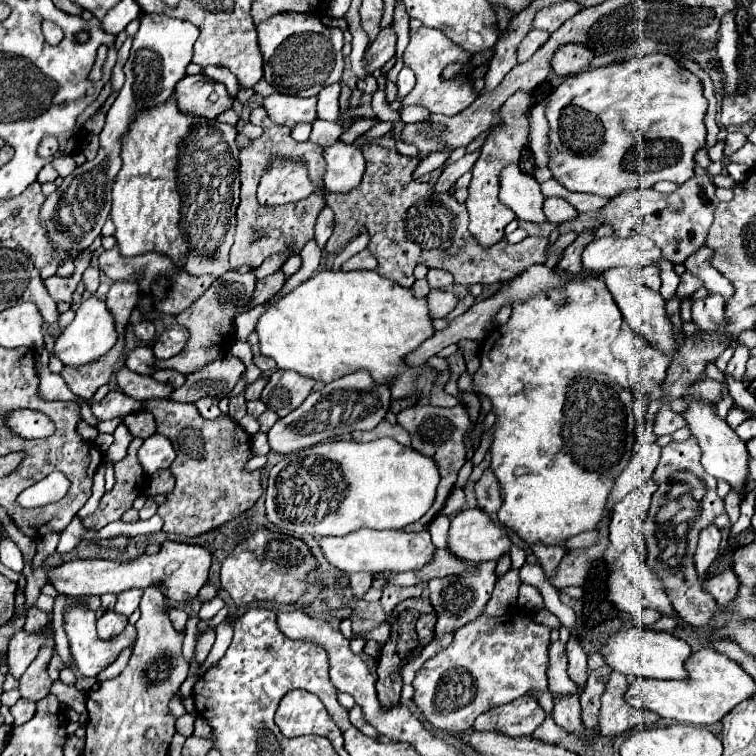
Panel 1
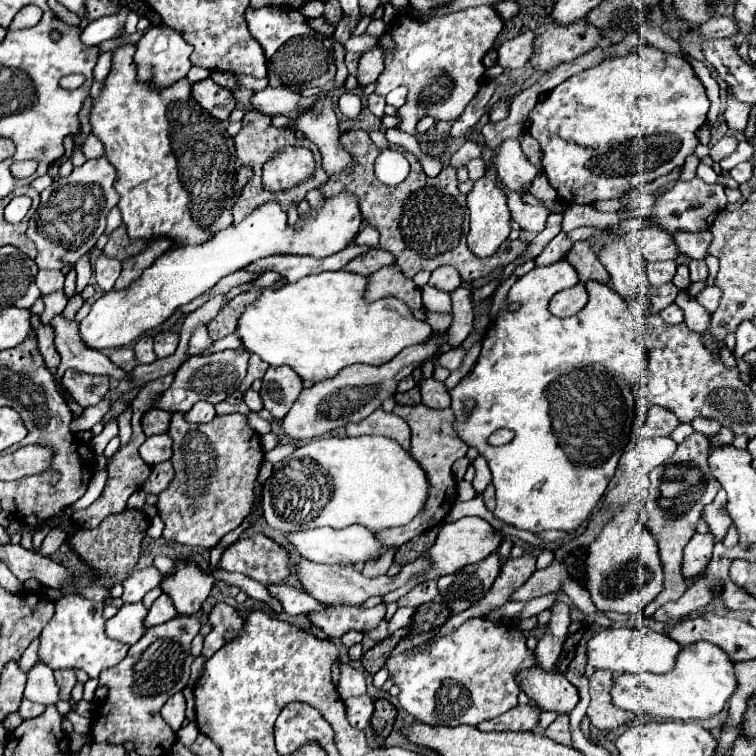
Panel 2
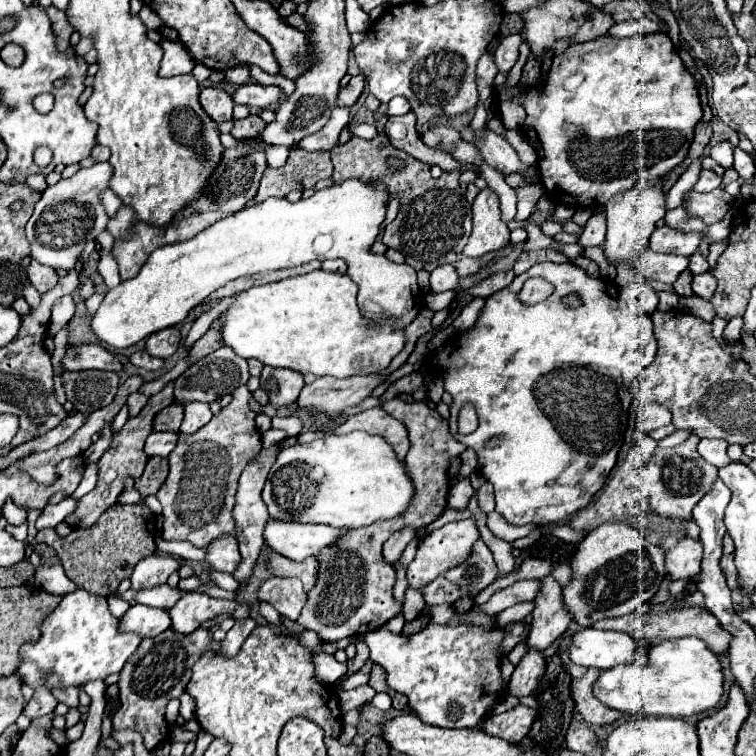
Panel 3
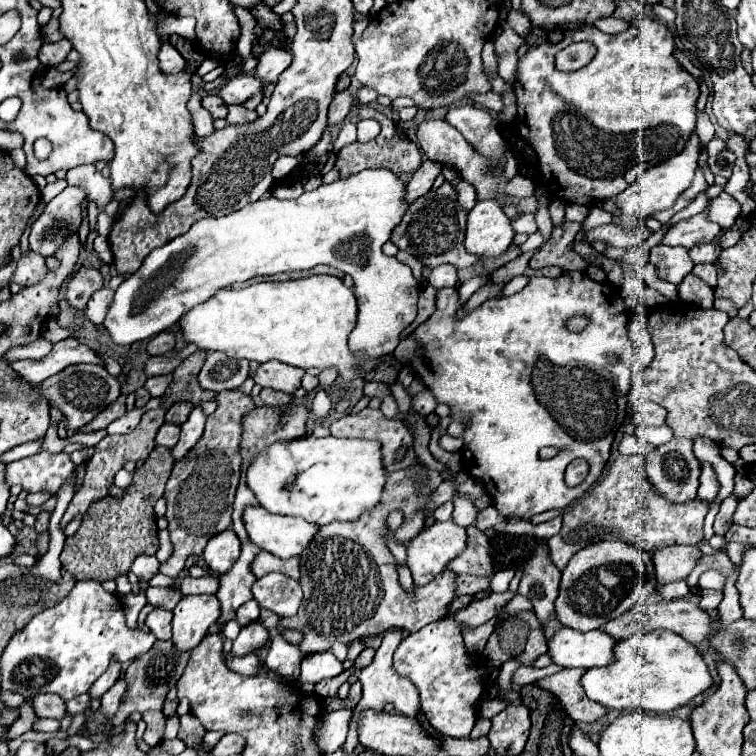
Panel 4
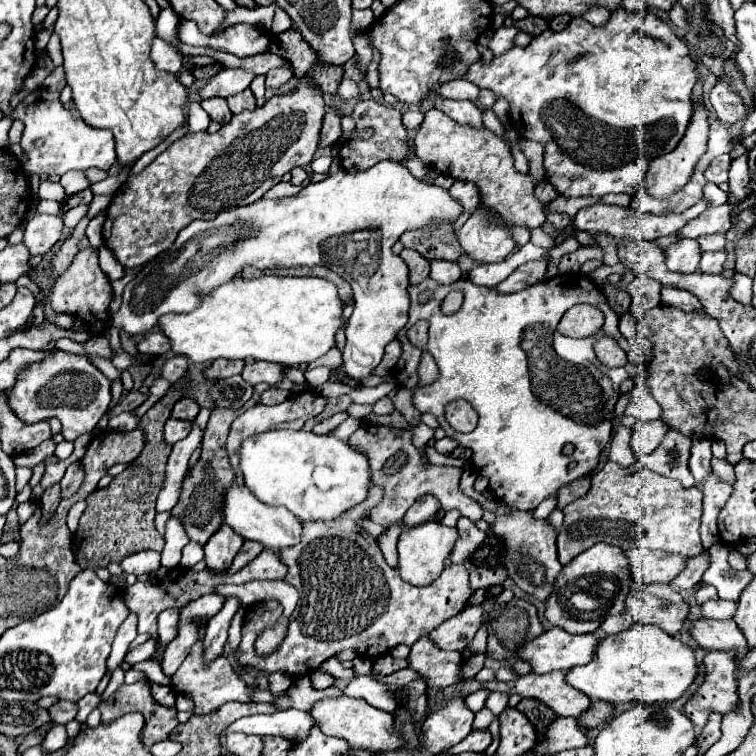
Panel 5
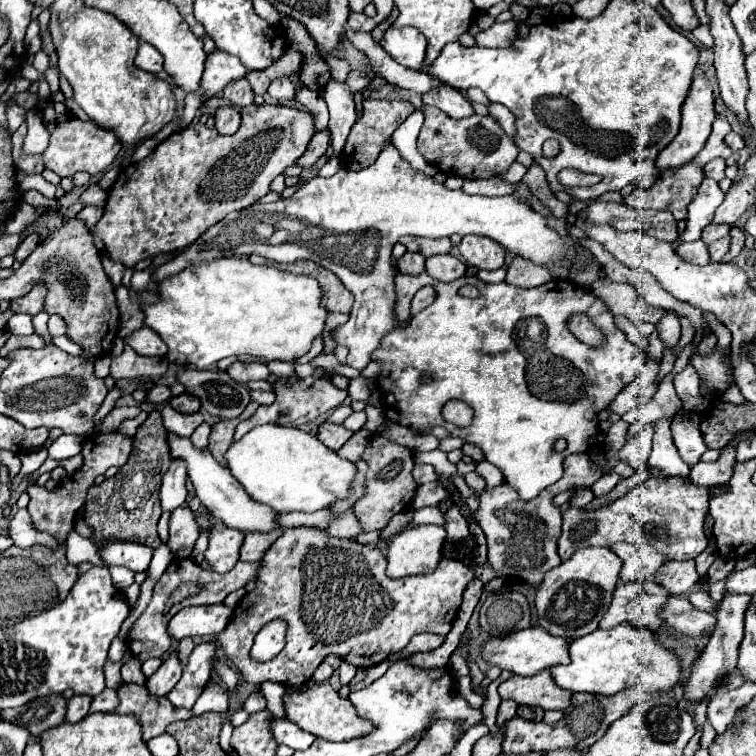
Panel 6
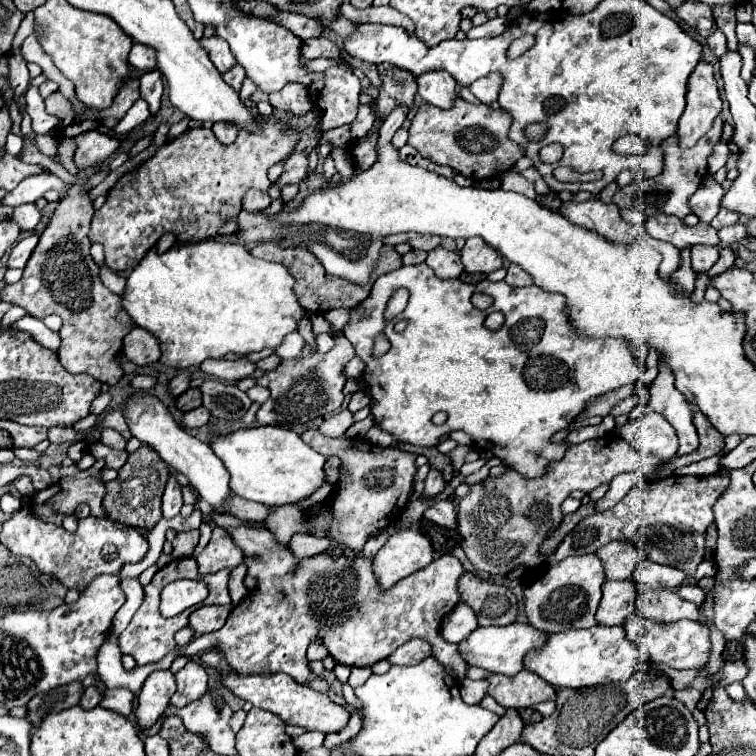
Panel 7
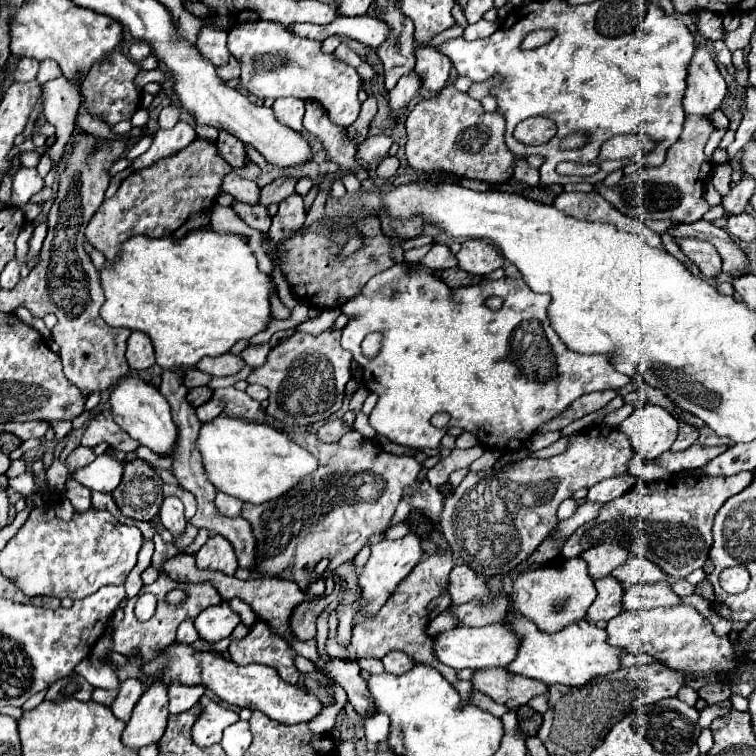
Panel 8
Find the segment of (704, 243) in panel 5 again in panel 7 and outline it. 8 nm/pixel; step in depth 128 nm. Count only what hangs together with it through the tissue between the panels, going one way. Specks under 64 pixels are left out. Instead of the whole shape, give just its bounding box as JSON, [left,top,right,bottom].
[710,206,738,230]

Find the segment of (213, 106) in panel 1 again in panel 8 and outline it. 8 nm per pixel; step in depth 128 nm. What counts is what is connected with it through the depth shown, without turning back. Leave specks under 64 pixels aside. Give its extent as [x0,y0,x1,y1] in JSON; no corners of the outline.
[216,132,248,166]

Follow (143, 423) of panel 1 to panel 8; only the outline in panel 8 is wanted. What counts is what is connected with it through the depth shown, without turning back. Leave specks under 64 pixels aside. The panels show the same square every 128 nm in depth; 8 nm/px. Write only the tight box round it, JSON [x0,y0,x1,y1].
[188,386,212,406]

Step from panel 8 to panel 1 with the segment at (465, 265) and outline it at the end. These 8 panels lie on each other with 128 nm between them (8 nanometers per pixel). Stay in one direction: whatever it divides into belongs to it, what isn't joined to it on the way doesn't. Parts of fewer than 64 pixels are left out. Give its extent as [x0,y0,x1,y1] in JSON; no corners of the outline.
[466,94,532,246]

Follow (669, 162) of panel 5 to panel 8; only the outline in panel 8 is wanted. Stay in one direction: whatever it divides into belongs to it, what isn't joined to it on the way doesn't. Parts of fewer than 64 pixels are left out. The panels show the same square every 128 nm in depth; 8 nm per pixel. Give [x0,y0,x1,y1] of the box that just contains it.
[682,48,726,118]

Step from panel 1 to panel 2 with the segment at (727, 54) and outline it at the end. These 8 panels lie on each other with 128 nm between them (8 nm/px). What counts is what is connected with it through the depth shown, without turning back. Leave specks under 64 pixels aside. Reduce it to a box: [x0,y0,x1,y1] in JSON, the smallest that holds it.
[724,102,748,132]

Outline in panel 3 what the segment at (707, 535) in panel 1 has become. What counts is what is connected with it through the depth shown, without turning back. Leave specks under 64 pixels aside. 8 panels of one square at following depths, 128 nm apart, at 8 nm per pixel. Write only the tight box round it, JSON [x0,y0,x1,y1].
[666,538,702,580]

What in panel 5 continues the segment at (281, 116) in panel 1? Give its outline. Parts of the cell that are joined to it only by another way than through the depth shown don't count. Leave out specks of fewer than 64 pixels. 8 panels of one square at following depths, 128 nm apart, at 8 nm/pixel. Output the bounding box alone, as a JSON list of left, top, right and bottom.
[200,68,254,98]

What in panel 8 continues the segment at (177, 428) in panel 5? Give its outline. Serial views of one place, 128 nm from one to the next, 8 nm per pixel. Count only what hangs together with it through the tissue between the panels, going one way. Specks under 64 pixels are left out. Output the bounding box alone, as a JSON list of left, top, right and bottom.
[196,400,224,422]

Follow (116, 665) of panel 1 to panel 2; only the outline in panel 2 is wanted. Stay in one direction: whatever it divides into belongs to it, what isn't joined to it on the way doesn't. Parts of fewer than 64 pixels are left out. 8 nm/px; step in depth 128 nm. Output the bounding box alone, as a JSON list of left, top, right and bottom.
[146,594,176,626]

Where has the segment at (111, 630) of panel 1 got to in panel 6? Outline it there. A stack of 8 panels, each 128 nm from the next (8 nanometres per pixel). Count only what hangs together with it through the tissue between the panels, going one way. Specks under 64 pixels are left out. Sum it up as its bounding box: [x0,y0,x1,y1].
[168,604,232,640]

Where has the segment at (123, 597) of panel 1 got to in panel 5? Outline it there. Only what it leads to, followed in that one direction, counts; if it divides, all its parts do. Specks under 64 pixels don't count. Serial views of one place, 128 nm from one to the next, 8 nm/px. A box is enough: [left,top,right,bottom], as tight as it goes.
[120,550,160,576]

